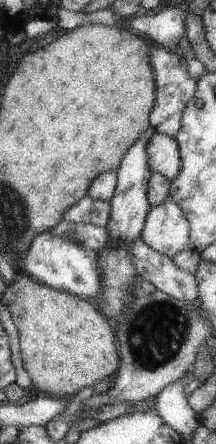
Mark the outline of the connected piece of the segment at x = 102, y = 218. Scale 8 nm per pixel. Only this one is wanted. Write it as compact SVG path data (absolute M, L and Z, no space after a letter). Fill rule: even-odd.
M86 193L64 211L61 219L70 223L94 224L104 227L109 220L109 211L109 201L92 199Z

